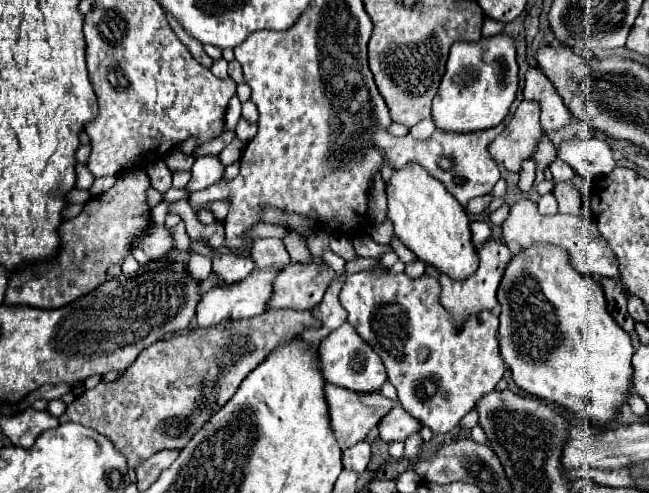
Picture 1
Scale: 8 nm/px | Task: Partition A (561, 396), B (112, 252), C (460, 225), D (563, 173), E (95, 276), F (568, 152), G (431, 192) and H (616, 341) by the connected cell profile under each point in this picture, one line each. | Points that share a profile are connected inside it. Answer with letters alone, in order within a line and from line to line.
A H
B E
C G
D
F

